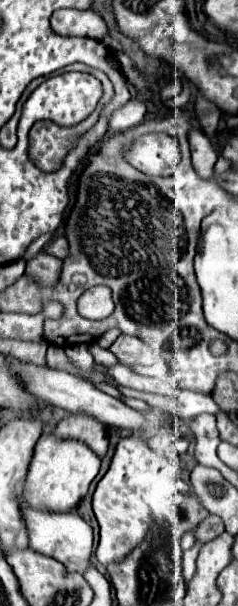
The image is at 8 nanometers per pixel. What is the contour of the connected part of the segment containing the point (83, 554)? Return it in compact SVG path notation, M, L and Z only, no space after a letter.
M22 485L18 487L18 509L22 513L22 521L26 525L26 533L28 533L28 541L30 541L30 549L54 557L60 563L66 565L66 569L70 571L78 571L84 573L86 565L90 565L90 551L92 551L92 527L74 511L68 513L60 513L60 511L44 511L44 509L36 509L30 507L24 501L22 495Z

